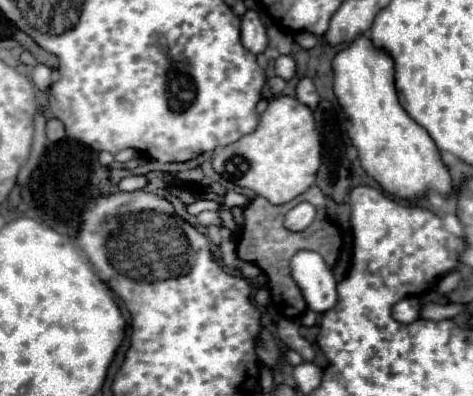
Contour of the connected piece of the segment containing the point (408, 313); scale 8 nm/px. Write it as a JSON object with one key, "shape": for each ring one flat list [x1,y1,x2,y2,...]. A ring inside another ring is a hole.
{"shape":[[410,296,410,298,402,298,400,302,394,304,394,310,392,310,392,316,402,322,402,324,410,324,414,320,420,318,420,300,416,296]]}

